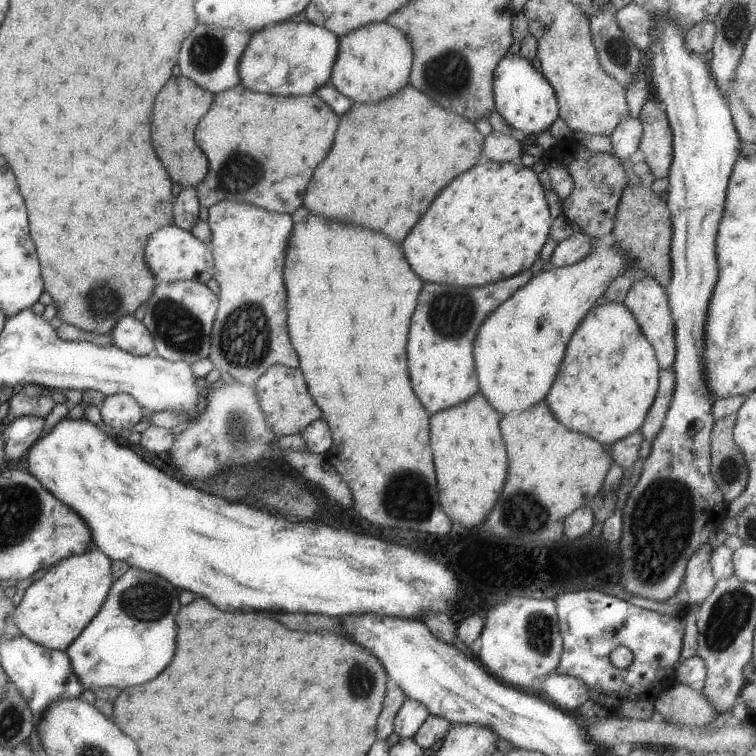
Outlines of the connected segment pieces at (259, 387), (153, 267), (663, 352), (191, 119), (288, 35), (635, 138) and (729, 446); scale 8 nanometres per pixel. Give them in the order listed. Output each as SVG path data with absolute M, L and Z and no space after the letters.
M271 365L253 384L265 423L268 424L275 438L301 433L310 422L321 416L321 411L309 394L302 371L299 368Z
M174 224L159 228L149 236L143 256L148 269L154 276L155 284L173 281L195 281L205 284L213 276L210 247L199 242L190 231L177 228Z
M645 275L631 284L623 304L631 312L647 343L653 348L659 369L669 370L675 362L674 325L664 290L665 287L661 287L654 278Z
M181 76L169 78L163 90L157 92L151 116L151 142L171 182L195 189L207 174L208 162L194 141L194 130L197 121L209 110L213 99L214 95L210 92L204 91Z
M301 19L299 22L285 21L270 28L263 27L249 37L239 57L237 72L239 82L247 90L295 96L311 94L317 86L329 78L338 51L337 36L321 25Z
M623 118L623 122L617 124L609 140L611 141L611 156L617 160L627 161L639 148L639 140L642 134L641 124L638 118Z
M735 415L714 422L710 441L710 476L715 488L728 504L745 489L748 469L732 438Z

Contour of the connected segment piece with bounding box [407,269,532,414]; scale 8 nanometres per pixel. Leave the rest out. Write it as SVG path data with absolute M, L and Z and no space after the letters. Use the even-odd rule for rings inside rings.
M529 269L481 288L423 284L407 334L407 370L415 396L433 414L455 406L478 392L472 344L488 312L515 294L531 278Z

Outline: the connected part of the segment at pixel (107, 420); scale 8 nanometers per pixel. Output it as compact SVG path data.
M115 393L106 396L99 408L100 418L105 425L120 430L124 434L132 430L135 424L139 423L144 412L132 396Z

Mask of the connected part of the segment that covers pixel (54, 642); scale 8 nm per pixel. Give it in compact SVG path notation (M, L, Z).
M98 548L86 550L81 554L72 554L58 560L47 569L45 574L24 590L21 601L14 606L14 621L21 635L48 649L64 651L67 645L85 628L92 616L101 608L107 596L111 580L109 560Z

